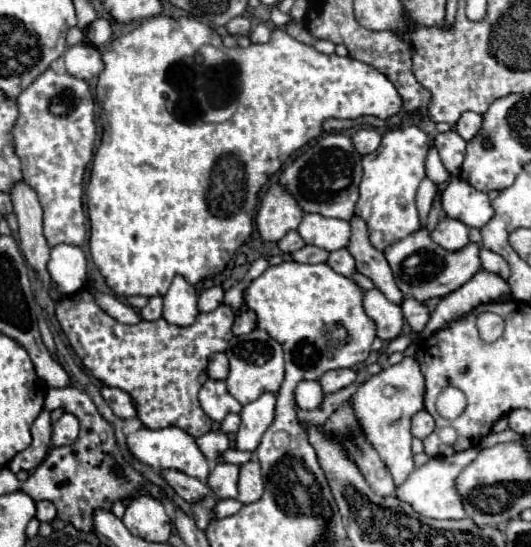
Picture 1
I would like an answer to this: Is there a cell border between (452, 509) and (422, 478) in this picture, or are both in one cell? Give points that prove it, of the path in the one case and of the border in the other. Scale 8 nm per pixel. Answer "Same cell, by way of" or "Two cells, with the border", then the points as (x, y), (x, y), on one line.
Same cell, by way of (436, 495)

